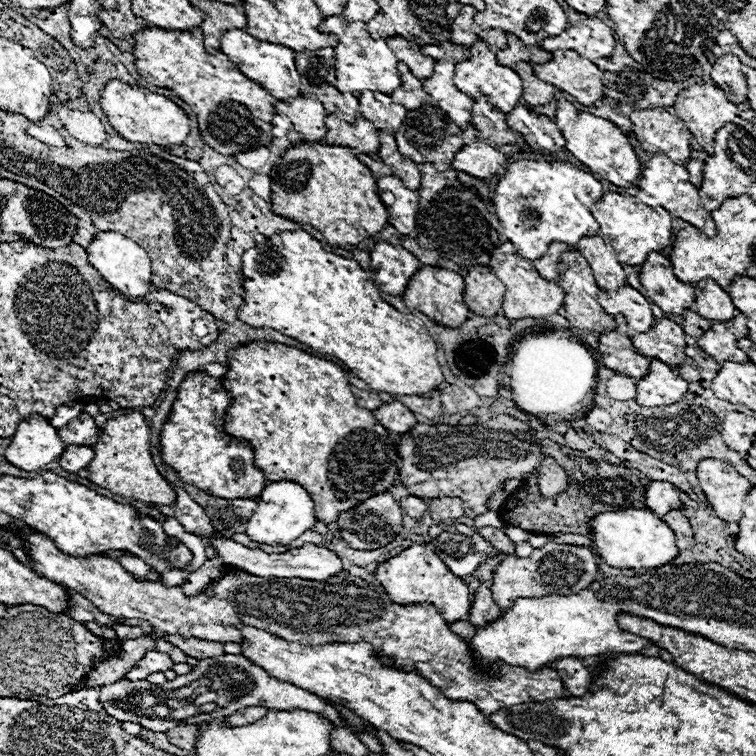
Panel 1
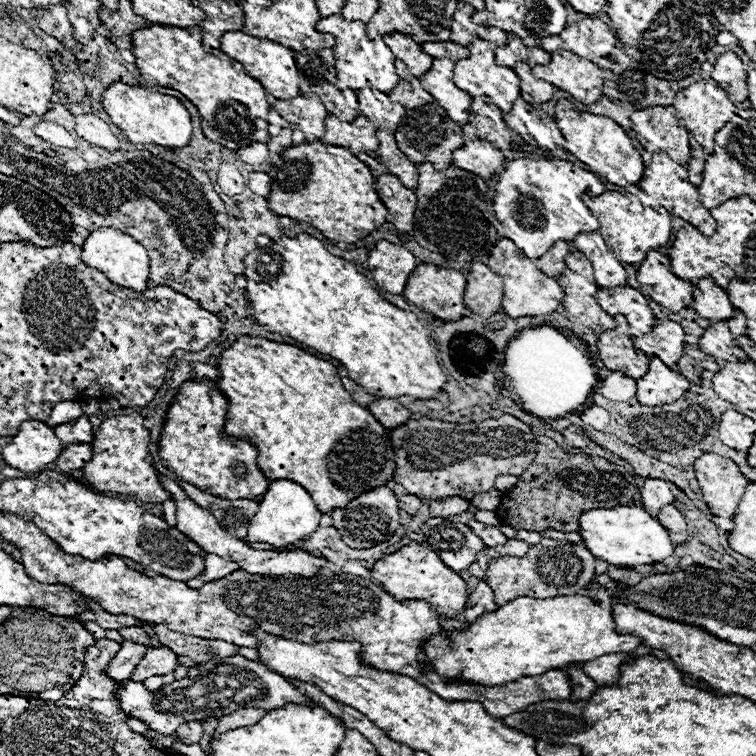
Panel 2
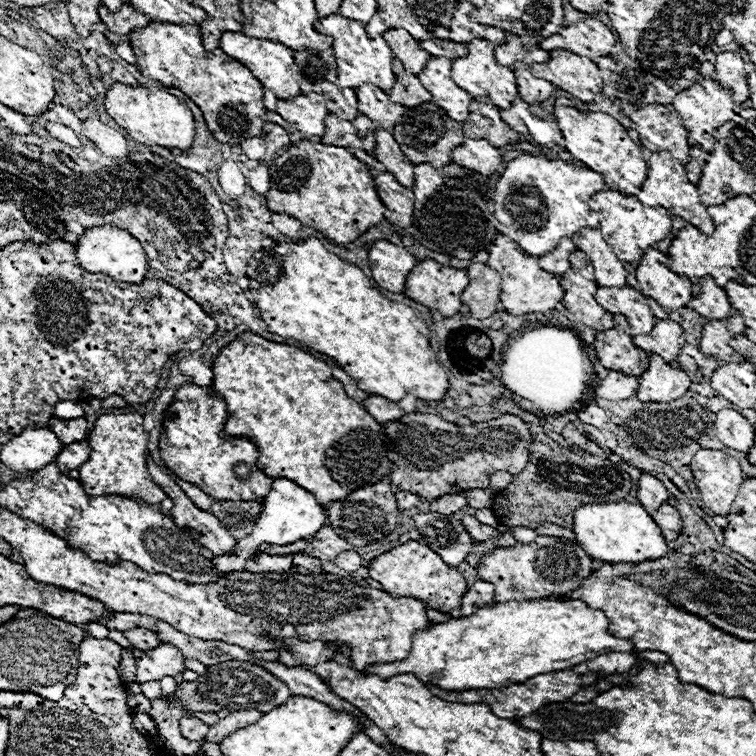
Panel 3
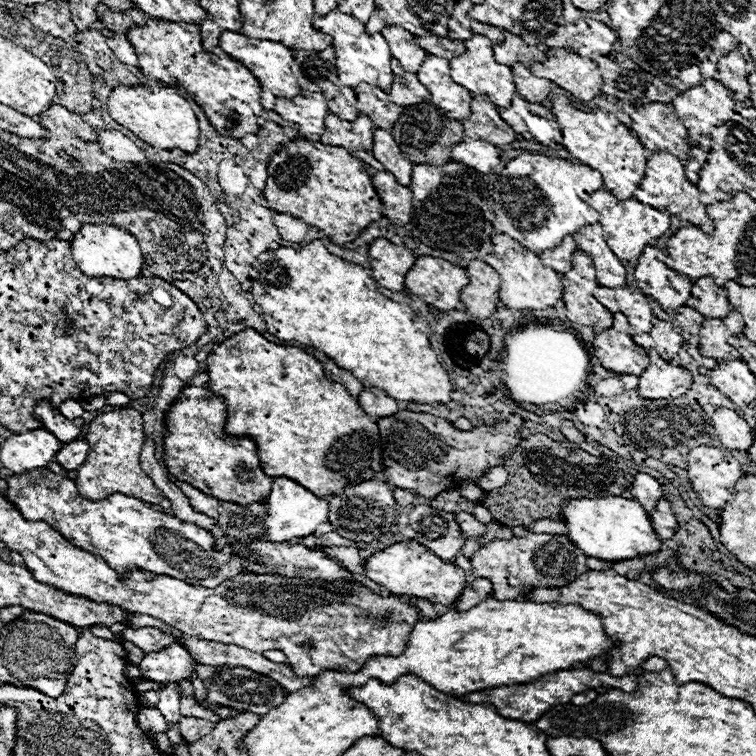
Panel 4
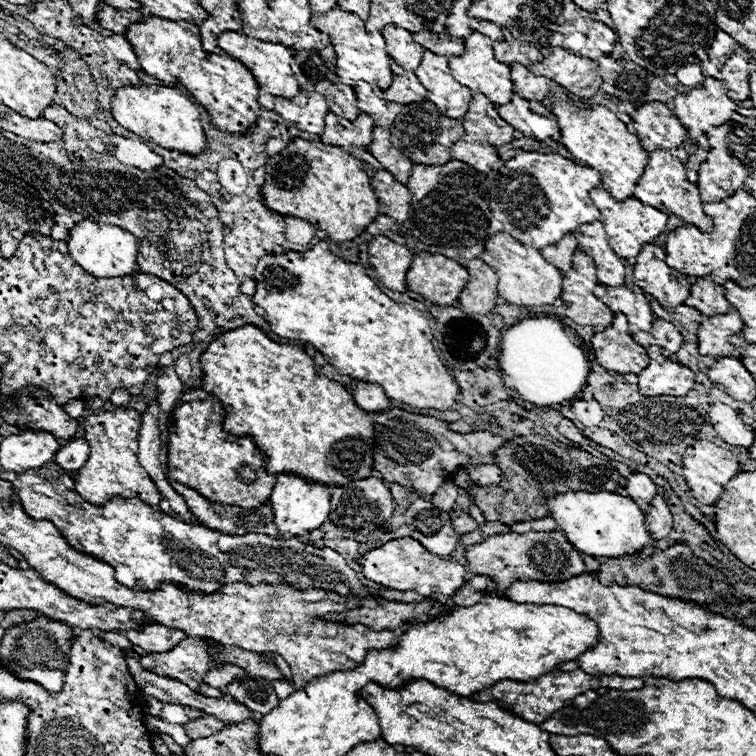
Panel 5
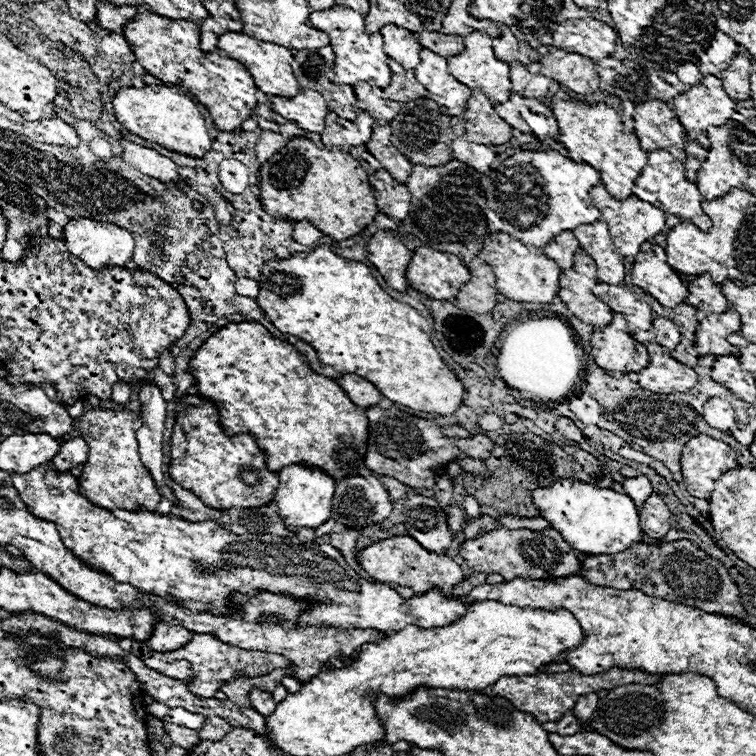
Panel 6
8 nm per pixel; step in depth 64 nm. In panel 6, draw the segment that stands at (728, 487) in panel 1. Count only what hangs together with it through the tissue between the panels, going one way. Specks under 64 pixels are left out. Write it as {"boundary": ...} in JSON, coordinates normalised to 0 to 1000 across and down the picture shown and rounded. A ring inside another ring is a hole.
{"boundary":[[[929,574],[905,587],[899,614],[910,651],[926,661],[939,661],[947,635],[976,616],[974,601],[963,587]]]}

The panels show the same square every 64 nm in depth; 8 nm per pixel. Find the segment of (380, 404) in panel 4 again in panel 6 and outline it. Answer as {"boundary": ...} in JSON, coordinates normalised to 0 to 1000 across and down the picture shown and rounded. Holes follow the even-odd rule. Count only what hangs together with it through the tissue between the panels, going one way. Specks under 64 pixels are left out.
{"boundary":[[[452,495],[450,503],[444,503],[452,516],[463,524],[463,529],[476,537],[476,540],[492,540],[492,537],[500,537],[503,529],[505,529],[505,519],[489,508],[487,503],[471,497],[471,495]]]}

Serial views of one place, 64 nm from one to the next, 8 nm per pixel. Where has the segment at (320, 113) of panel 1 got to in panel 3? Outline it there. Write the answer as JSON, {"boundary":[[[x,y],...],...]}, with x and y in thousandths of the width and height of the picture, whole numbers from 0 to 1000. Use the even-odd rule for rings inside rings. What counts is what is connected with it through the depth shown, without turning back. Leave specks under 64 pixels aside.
{"boundary":[[[418,122],[397,124],[386,132],[368,132],[365,148],[402,180],[429,180],[429,156],[434,146],[429,140],[429,130]]]}

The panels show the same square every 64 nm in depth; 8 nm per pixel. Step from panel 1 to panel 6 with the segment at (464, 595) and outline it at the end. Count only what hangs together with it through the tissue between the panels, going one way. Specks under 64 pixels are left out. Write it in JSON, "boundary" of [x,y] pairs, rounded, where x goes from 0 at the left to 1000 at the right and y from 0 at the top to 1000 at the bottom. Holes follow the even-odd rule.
{"boundary":[[[519,709],[519,712],[503,714],[476,728],[474,743],[497,770],[545,778],[550,786],[561,786],[571,778],[579,778],[593,791],[598,786],[598,778],[614,767],[611,751],[595,735],[566,730],[542,709]]]}

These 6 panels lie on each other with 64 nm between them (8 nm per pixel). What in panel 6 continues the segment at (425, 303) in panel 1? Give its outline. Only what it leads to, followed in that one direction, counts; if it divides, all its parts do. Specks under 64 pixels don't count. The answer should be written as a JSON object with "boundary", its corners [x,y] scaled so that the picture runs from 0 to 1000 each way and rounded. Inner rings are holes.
{"boundary":[[[550,328],[540,349],[540,376],[571,397],[601,399],[606,381],[622,373],[622,360],[601,336]]]}

